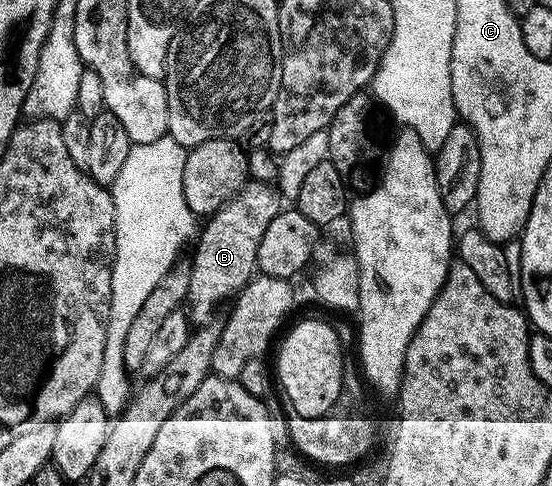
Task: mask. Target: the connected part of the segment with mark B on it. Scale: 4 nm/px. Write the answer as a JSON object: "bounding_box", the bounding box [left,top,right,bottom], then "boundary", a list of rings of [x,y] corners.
{"bounding_box":[186,181,282,323],"boundary":[[[249,181],[224,207],[212,213],[205,226],[203,223],[194,242],[196,251],[190,255],[192,267],[186,310],[193,323],[208,321],[224,301],[227,303],[252,281],[258,270],[258,244],[262,244],[270,220],[278,216],[281,208],[282,198],[275,185]]]}

